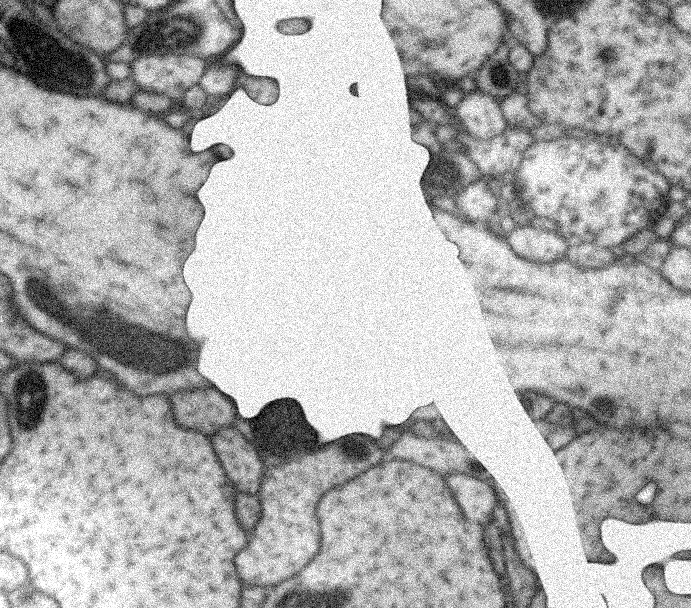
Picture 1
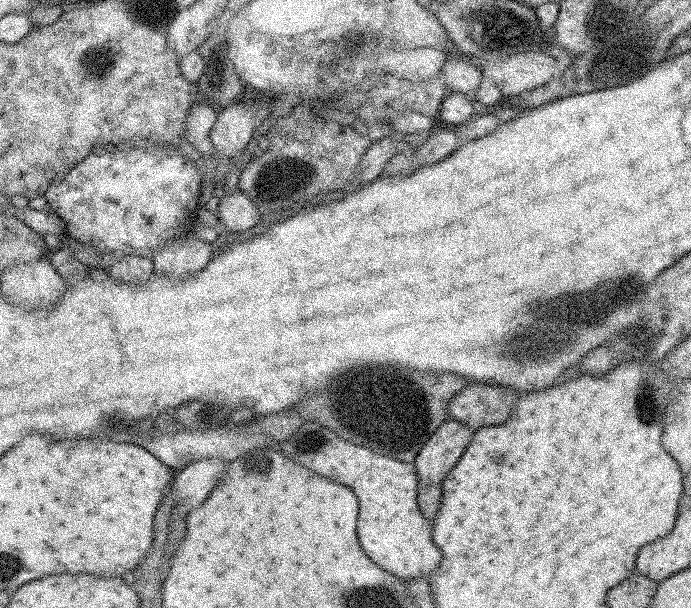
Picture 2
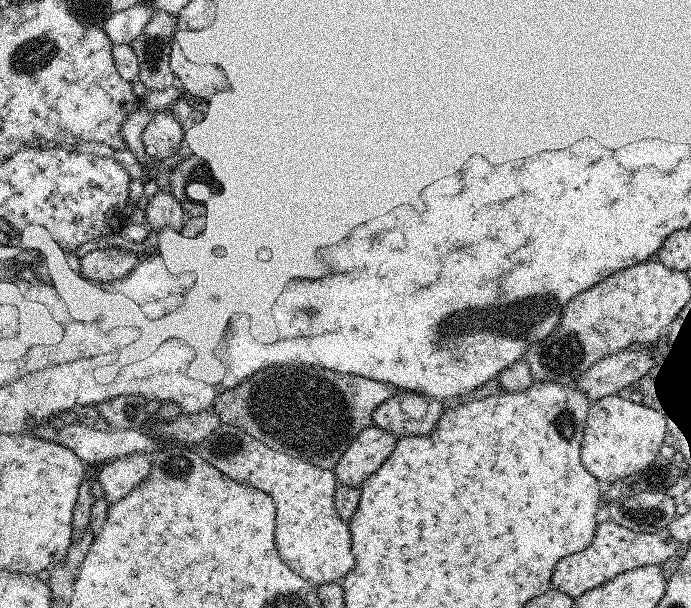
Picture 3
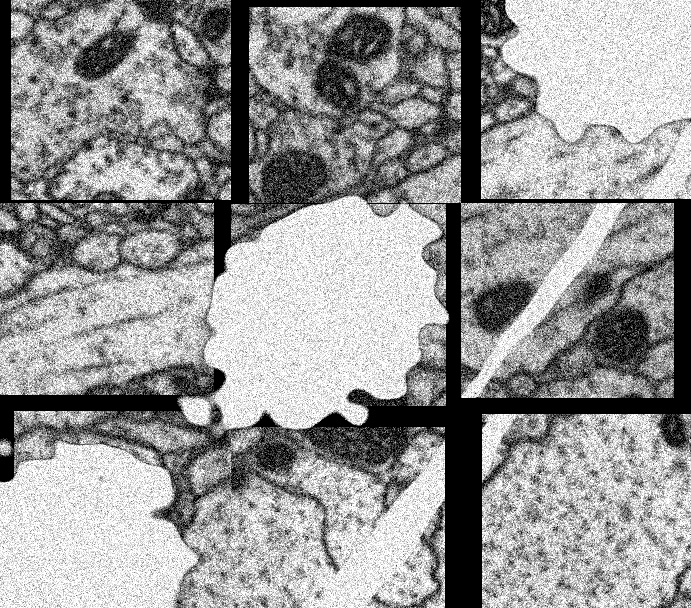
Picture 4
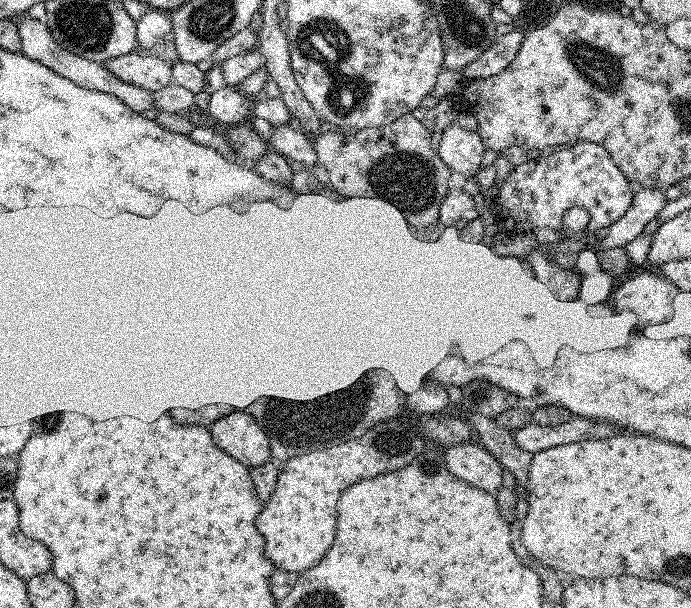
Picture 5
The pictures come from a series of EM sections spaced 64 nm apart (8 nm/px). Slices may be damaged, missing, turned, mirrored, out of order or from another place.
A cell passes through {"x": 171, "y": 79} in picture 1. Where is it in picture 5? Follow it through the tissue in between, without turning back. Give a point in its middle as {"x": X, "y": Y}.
{"x": 149, "y": 73}

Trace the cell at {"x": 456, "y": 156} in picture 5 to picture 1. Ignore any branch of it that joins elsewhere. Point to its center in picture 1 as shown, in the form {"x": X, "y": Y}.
{"x": 482, "y": 116}

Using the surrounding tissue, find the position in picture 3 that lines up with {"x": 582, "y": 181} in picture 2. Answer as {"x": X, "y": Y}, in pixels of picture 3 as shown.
{"x": 512, "y": 194}

